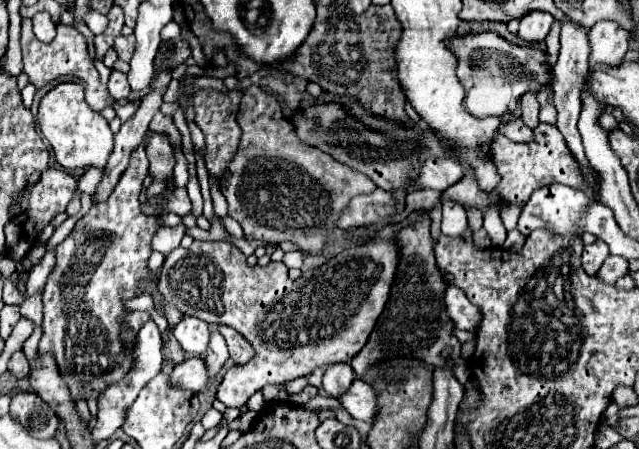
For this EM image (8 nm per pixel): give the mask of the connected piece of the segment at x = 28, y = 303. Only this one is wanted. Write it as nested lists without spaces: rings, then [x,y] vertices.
[[[41,295],[29,297],[29,299],[25,299],[25,301],[21,303],[21,315],[23,315],[25,319],[33,321],[33,325],[35,325],[35,327],[39,327],[39,325],[41,325],[41,321],[43,321],[41,307],[43,307],[43,305],[41,305]]]

